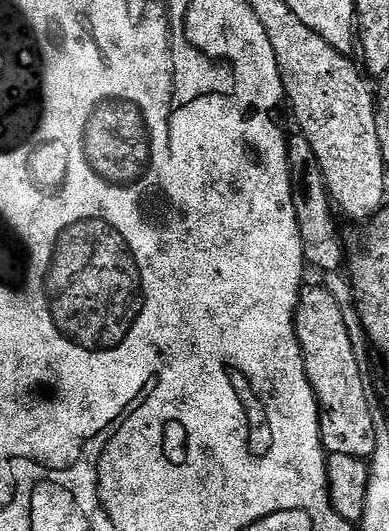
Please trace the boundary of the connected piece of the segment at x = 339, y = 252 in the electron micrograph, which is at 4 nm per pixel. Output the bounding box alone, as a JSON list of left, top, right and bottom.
[288,132,346,270]

